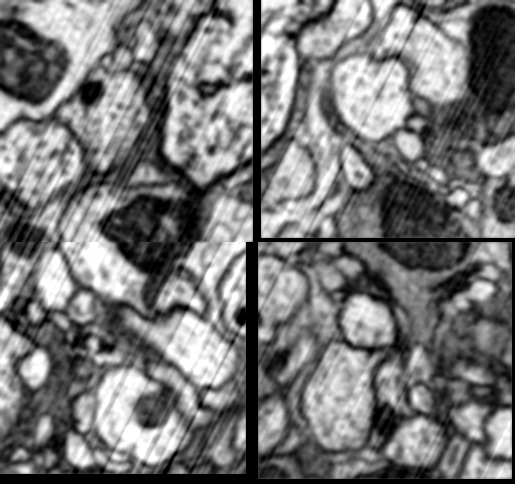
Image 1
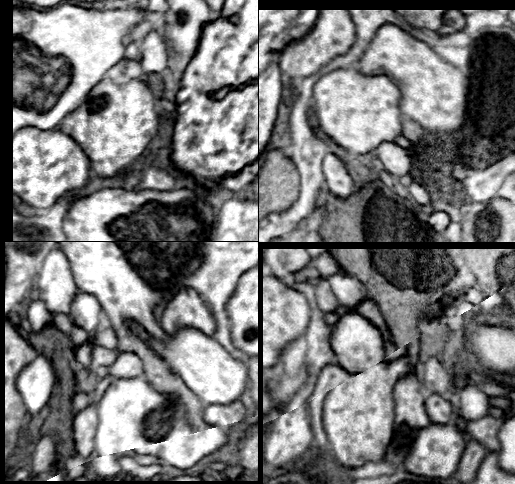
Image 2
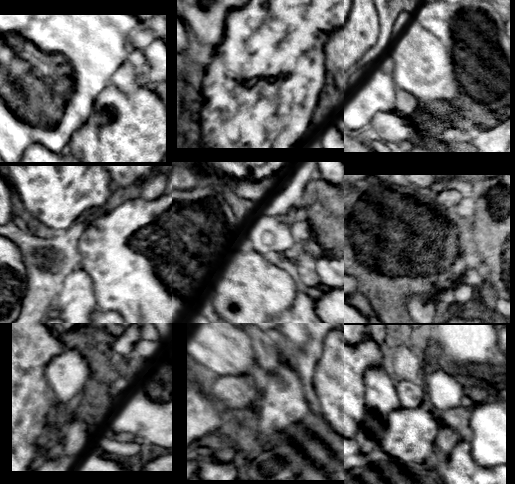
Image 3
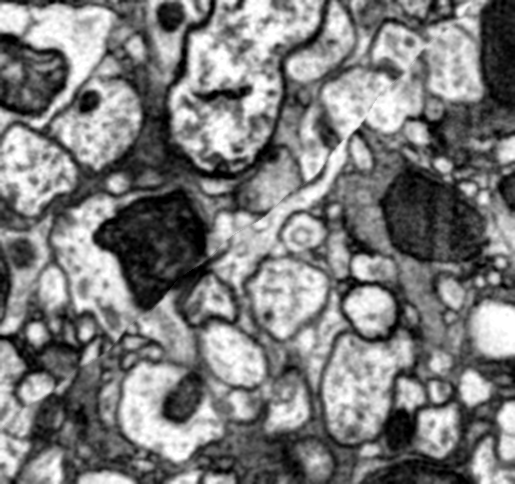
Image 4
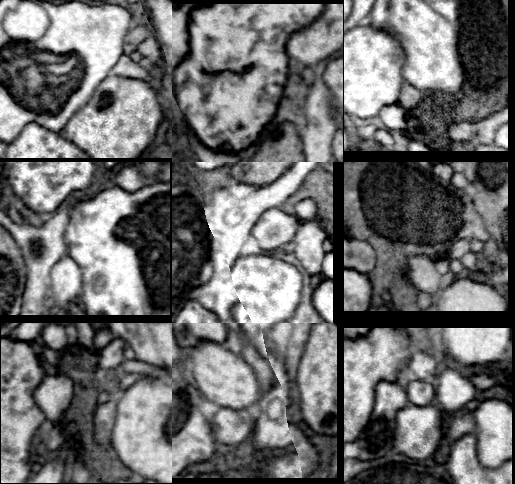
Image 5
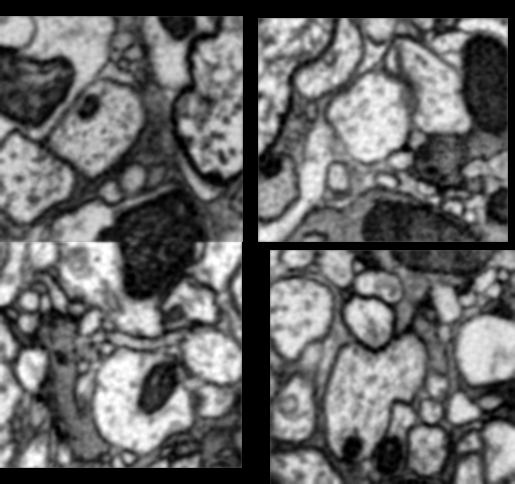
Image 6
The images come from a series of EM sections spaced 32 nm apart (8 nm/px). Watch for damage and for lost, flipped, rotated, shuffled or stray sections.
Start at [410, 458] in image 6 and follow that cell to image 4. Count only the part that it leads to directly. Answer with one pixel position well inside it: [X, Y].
[437, 433]

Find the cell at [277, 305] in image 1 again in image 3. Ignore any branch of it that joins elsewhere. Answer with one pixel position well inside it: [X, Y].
[251, 287]

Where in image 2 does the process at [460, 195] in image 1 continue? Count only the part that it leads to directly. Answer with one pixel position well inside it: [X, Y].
[439, 221]

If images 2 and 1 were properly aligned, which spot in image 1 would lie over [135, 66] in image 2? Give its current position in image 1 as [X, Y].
[127, 54]

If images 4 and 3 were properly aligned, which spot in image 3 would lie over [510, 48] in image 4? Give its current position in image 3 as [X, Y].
[480, 55]

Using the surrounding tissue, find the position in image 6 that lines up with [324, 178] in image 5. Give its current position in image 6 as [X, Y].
[330, 214]

